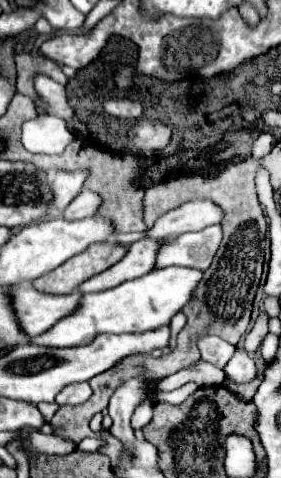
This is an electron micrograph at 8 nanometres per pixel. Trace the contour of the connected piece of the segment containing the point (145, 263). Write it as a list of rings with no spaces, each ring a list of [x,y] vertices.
[[[139,240],[139,242],[131,244],[127,254],[119,260],[119,264],[85,280],[79,286],[79,290],[85,290],[85,294],[103,292],[103,290],[123,284],[125,280],[139,278],[139,276],[151,272],[153,264],[155,264],[155,248],[159,248],[159,244],[161,242],[155,242],[155,240]]]

